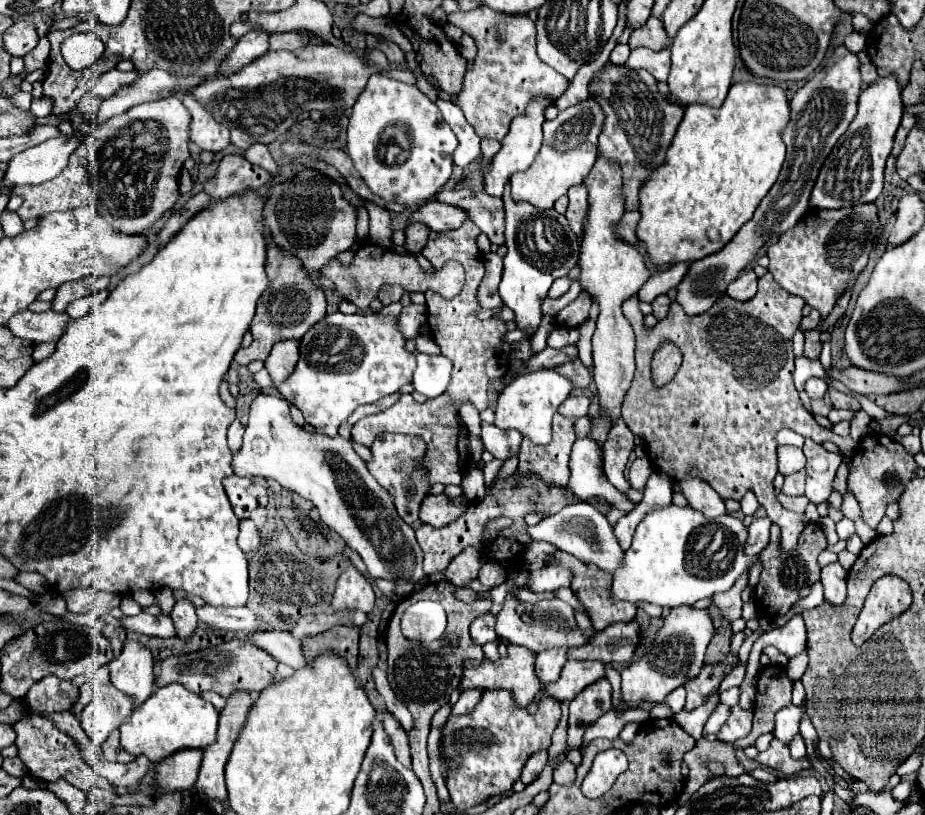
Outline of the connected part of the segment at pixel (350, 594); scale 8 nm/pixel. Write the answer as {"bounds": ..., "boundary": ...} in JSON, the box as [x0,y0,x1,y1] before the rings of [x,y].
{"bounds":[332,564,374,614],"boundary":[[[354,564],[348,566],[338,578],[338,584],[332,596],[332,608],[334,610],[360,608],[368,614],[372,612],[372,606],[374,606],[372,584],[360,574],[360,570]]]}

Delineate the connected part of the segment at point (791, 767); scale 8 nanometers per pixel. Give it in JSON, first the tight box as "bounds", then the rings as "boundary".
{"bounds":[756,740,810,774],"boundary":[[[772,740],[770,748],[756,756],[756,762],[770,768],[770,770],[782,772],[782,774],[796,774],[796,772],[800,772],[804,768],[810,768],[808,758],[792,760],[790,752],[788,752],[788,746],[782,744],[780,740]]]}

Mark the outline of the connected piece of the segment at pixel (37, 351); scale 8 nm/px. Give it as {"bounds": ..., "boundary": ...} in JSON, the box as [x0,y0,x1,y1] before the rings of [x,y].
{"bounds":[32,343,55,362],"boundary":[[[40,343],[33,347],[32,357],[34,362],[40,362],[48,358],[55,350],[55,343]]]}

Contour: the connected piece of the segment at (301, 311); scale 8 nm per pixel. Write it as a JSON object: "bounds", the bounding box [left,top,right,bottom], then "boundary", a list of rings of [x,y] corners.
{"bounds":[234,242,326,364],"boundary":[[[270,242],[268,246],[268,258],[266,258],[266,270],[270,278],[268,290],[260,296],[256,316],[252,320],[250,332],[254,336],[254,342],[248,348],[240,348],[234,356],[238,364],[250,364],[252,360],[266,360],[272,346],[280,340],[298,340],[302,338],[320,318],[326,316],[326,298],[318,284],[310,280],[308,274],[304,274],[300,262],[296,258],[290,258],[290,254],[284,254]]]}

